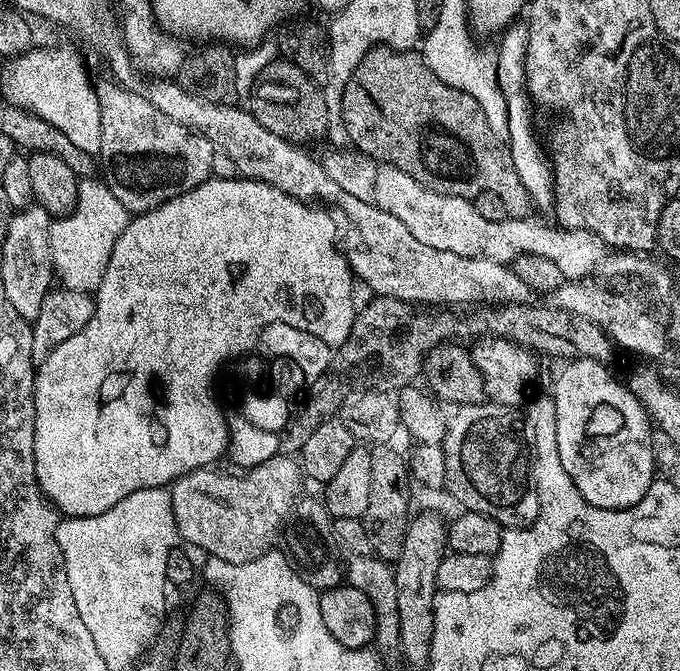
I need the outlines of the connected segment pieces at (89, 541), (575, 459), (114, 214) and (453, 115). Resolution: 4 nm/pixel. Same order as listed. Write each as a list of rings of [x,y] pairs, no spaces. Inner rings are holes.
[[[143,488],[134,493],[133,496],[122,498],[110,510],[102,514],[93,516],[69,516],[61,519],[56,526],[56,541],[62,550],[64,559],[64,569],[66,578],[70,578],[70,590],[74,594],[74,602],[78,606],[78,614],[82,614],[82,622],[86,622],[86,630],[90,630],[90,638],[94,638],[94,646],[105,654],[123,654],[126,650],[136,649],[136,644],[144,641],[144,636],[152,636],[152,624],[156,624],[156,612],[160,608],[160,572],[164,572],[162,562],[166,562],[166,552],[170,544],[170,534],[172,534],[172,524],[170,524],[170,510],[168,510],[168,500],[166,496],[159,492],[158,488]]]
[[[572,358],[567,361],[568,364],[556,376],[556,385],[550,389],[552,397],[552,407],[554,409],[554,456],[564,467],[563,475],[570,481],[571,487],[578,490],[578,494],[582,494],[582,498],[591,508],[632,508],[641,500],[649,488],[653,487],[654,480],[652,476],[657,475],[656,470],[656,455],[652,449],[652,434],[654,425],[648,415],[647,410],[642,406],[642,402],[638,402],[638,398],[628,388],[627,383],[623,379],[612,376],[610,369],[596,358]]]
[[[84,178],[78,186],[76,208],[67,216],[55,217],[50,226],[52,267],[59,283],[70,290],[95,293],[106,274],[114,242],[126,230],[130,213],[114,194],[110,194],[103,179]]]
[[[374,47],[368,51],[366,58],[358,62],[344,90],[344,130],[357,153],[393,164],[438,194],[471,198],[485,188],[494,190],[494,194],[502,194],[509,217],[528,218],[533,215],[530,194],[514,170],[507,147],[490,130],[482,106],[478,106],[470,94],[440,81],[419,51],[398,52],[389,47]]]

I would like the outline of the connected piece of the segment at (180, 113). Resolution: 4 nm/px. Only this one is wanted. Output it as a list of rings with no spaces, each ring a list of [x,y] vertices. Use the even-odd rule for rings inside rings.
[[[156,78],[151,83],[146,89],[148,100],[154,102],[154,106],[158,106],[166,118],[186,126],[191,132],[202,134],[202,138],[210,138],[210,142],[214,142],[214,146],[218,146],[218,150],[222,150],[222,154],[234,162],[237,173],[243,179],[261,180],[296,200],[333,204],[328,206],[337,213],[340,211],[352,223],[364,247],[361,256],[351,257],[350,267],[355,279],[359,283],[361,280],[369,288],[369,293],[407,300],[417,306],[527,305],[528,299],[533,299],[534,294],[526,282],[522,282],[522,278],[518,278],[518,274],[514,274],[512,267],[507,264],[499,264],[481,256],[450,254],[450,250],[434,250],[434,246],[418,242],[418,238],[414,238],[414,234],[410,234],[410,230],[406,230],[406,225],[398,222],[394,214],[386,214],[386,210],[377,204],[362,202],[362,198],[354,198],[354,194],[342,190],[342,186],[338,186],[338,182],[326,174],[323,163],[308,153],[307,147],[292,144],[286,138],[278,138],[278,134],[270,134],[270,130],[266,130],[266,126],[262,126],[262,122],[254,119],[252,113],[243,107],[240,109],[232,104],[206,102],[190,95],[172,78]]]

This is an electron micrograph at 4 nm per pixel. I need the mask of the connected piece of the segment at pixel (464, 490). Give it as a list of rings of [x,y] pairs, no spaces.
[[[491,402],[455,405],[446,416],[446,434],[444,435],[442,447],[446,454],[446,492],[449,492],[449,494],[460,503],[459,507],[461,509],[469,512],[477,512],[478,514],[486,514],[490,518],[494,518],[498,521],[505,529],[528,528],[536,521],[540,513],[540,499],[530,479],[530,440],[526,435],[525,421],[522,419],[521,413],[517,411],[517,409],[507,408],[501,404],[493,404]]]

